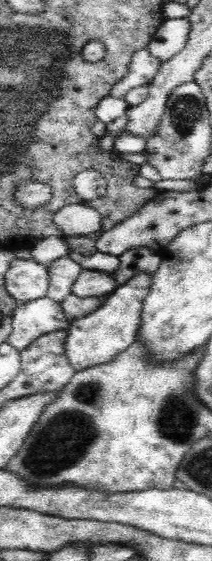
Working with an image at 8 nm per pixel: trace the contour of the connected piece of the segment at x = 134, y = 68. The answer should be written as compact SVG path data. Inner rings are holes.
M147 49L138 50L132 57L128 75L112 87L110 96L125 100L126 92L130 92L132 88L149 86L162 64L163 62L152 56Z

